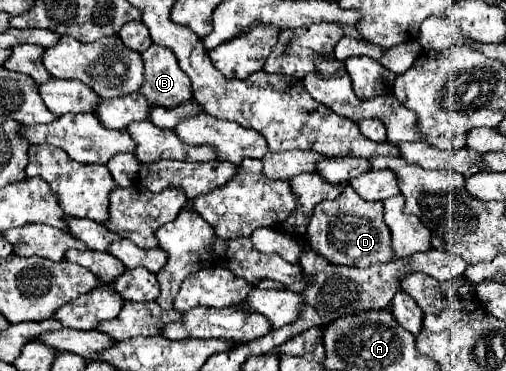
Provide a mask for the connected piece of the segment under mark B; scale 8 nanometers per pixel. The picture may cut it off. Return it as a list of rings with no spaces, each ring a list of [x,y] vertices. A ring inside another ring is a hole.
[[[152,43],[142,53],[142,61],[144,61],[144,83],[140,87],[140,93],[152,105],[172,109],[192,99],[188,75],[180,69],[172,49]]]

